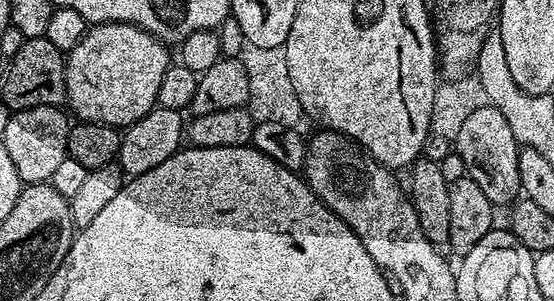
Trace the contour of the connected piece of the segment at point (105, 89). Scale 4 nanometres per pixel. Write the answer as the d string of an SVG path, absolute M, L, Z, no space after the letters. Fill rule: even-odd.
M101 22L92 25L86 36L77 44L77 48L66 51L65 88L66 105L71 106L70 113L84 122L100 122L106 126L126 128L132 126L141 116L156 109L161 90L161 80L165 77L173 58L167 55L168 47L154 34L142 30L128 22Z

